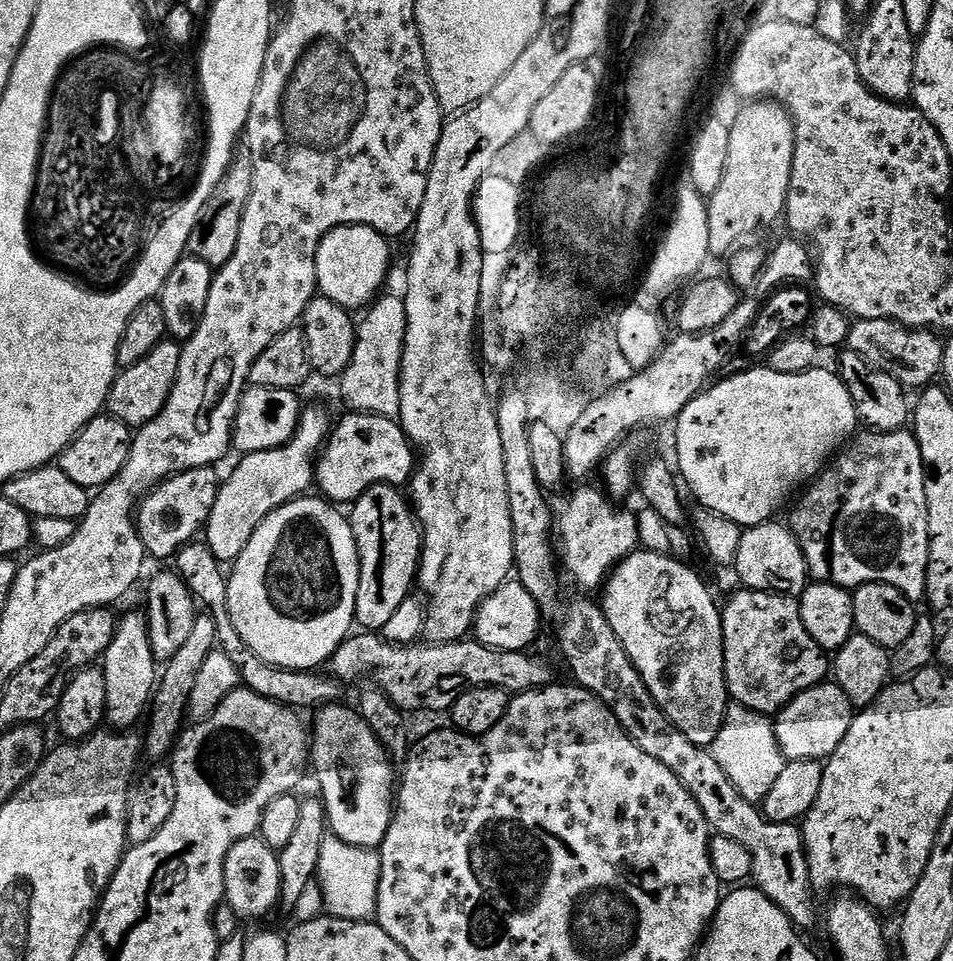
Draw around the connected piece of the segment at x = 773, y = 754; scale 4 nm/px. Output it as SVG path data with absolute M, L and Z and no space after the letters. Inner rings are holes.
M739 706L729 707L722 730L710 750L718 758L718 766L726 770L726 778L738 786L738 794L753 802L762 802L770 794L786 763L773 721L767 715Z

